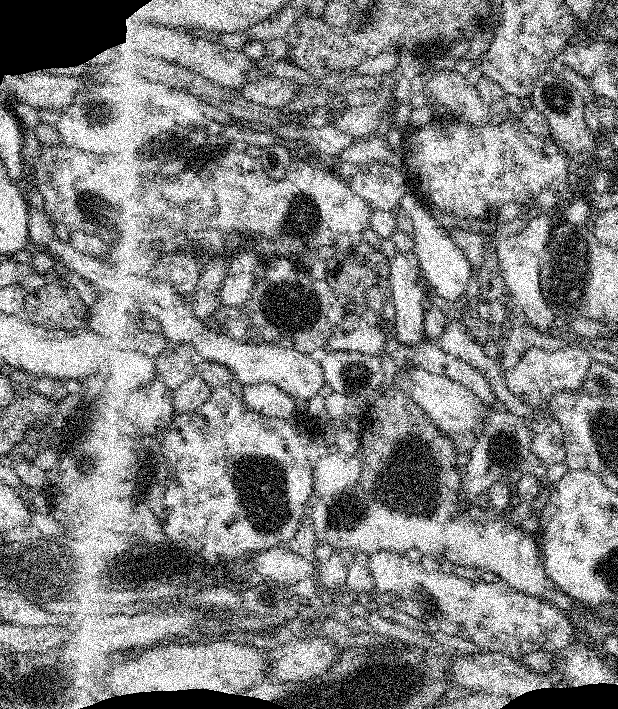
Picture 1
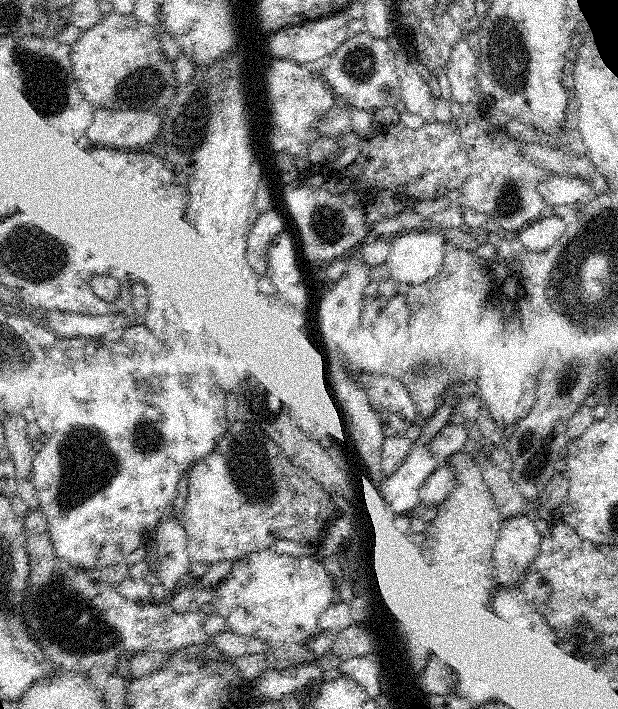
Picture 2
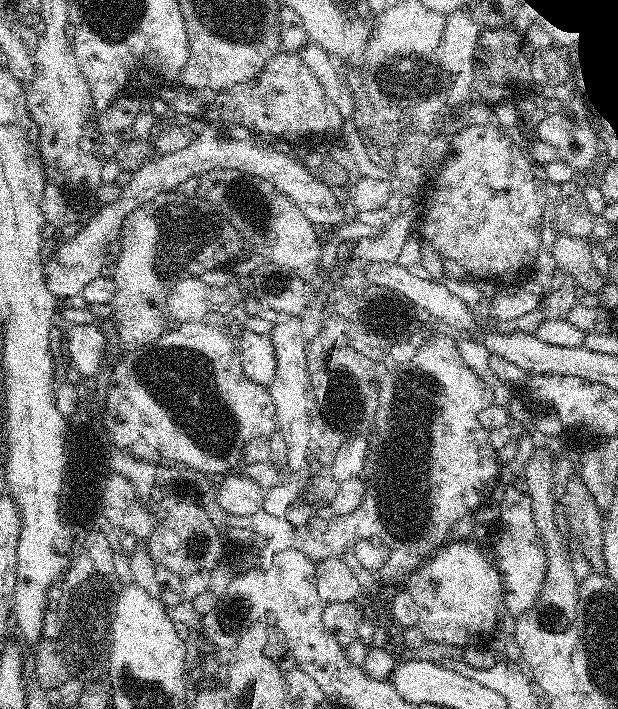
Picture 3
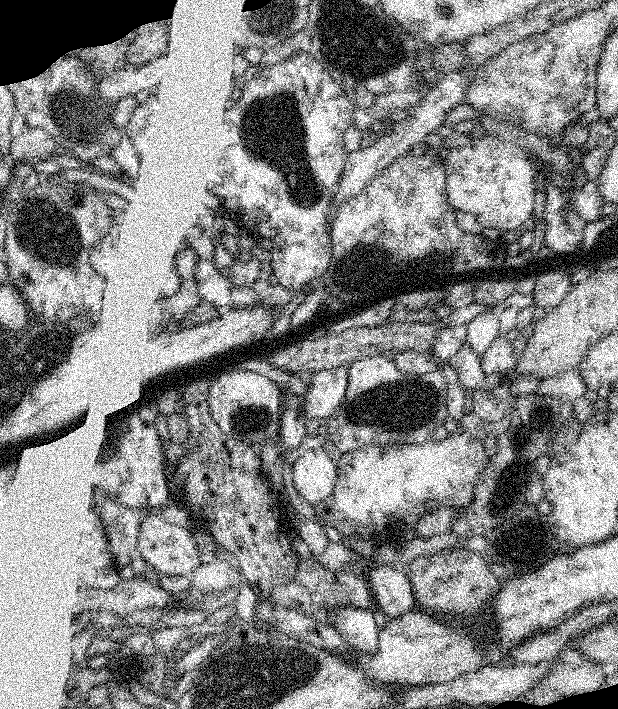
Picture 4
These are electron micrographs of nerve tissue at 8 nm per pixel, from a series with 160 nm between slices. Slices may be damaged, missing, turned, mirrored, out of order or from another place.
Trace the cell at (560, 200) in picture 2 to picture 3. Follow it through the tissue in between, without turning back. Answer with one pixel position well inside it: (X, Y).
(221, 145)

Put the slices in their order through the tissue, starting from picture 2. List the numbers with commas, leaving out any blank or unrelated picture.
2, 4, 3, 1

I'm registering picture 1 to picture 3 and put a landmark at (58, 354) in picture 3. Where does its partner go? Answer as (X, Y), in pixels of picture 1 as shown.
(274, 599)

